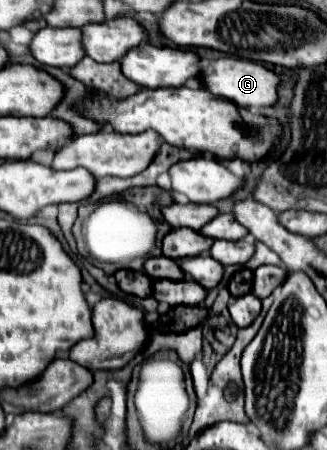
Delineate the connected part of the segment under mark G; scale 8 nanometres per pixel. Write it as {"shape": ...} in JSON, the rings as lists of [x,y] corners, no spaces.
{"shape":[[[219,58],[219,60],[213,60],[213,64],[209,64],[203,70],[201,82],[209,92],[223,96],[235,102],[237,106],[269,108],[269,106],[275,106],[279,100],[277,90],[281,86],[281,76],[257,62],[247,62],[247,60],[237,60],[237,58]]]}

